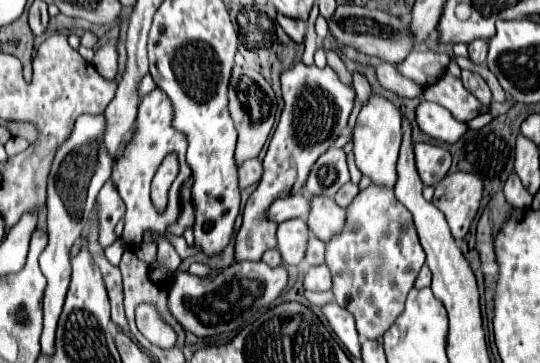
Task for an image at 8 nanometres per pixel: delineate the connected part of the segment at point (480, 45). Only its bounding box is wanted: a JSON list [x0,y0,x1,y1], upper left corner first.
[469,39,487,63]

